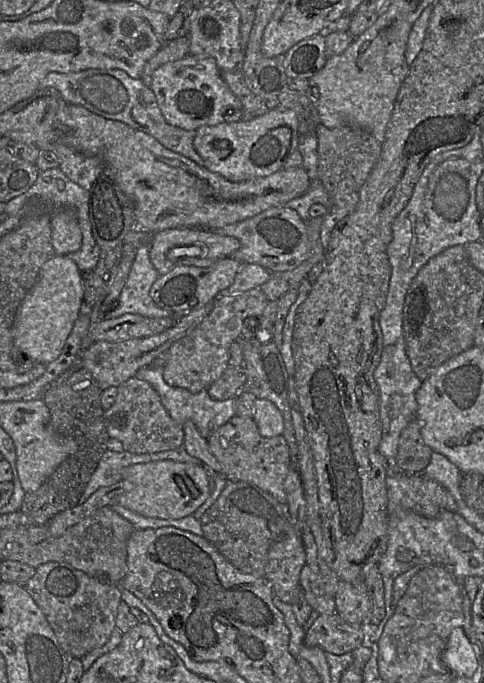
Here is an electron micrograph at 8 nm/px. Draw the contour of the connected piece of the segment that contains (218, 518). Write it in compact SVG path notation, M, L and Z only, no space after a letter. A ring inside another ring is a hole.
M227 481L217 501L200 519L203 537L237 569L255 577L265 577L271 544L280 537L289 521L284 504L254 484Z

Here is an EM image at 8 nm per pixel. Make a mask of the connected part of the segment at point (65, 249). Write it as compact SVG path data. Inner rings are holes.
M62 208L52 214L51 243L56 256L66 256L81 248L82 233L73 211Z

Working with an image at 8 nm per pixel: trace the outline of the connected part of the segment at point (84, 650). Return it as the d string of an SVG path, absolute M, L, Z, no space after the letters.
M48 562L36 568L26 590L37 603L54 631L61 648L74 658L82 658L105 645L116 629L122 591L97 577L75 569L66 562Z

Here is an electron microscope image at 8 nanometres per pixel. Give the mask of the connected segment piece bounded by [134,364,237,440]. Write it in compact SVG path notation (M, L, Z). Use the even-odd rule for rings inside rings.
M152 364L140 368L134 377L148 382L158 393L163 406L175 421L179 422L191 420L199 430L200 434L208 440L208 438L221 426L226 424L232 417L237 416L237 399L232 397L225 401L213 400L208 390L202 390L193 394L186 389L172 387L164 380L164 367L154 366Z

